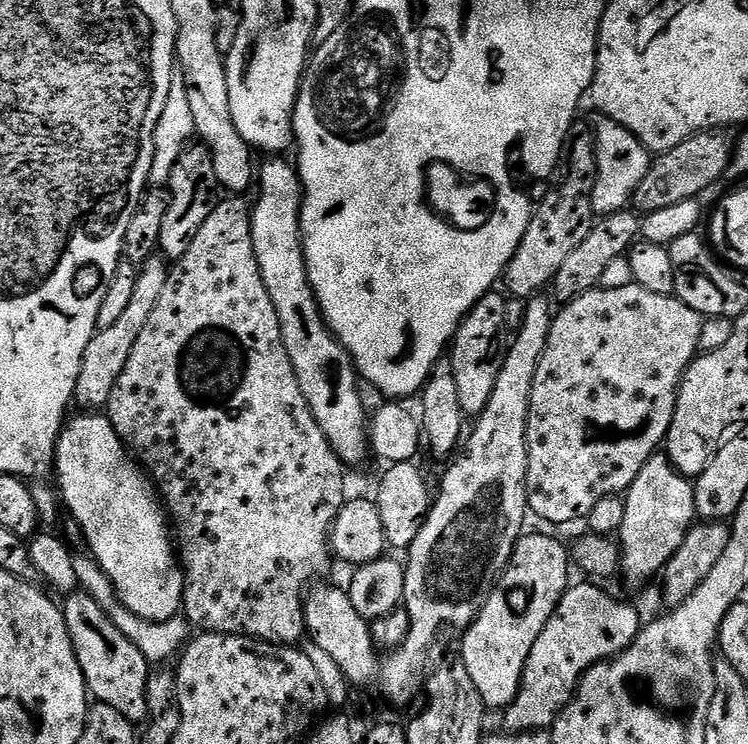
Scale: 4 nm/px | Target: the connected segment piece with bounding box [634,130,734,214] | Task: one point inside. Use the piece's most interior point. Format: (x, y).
(684, 172)

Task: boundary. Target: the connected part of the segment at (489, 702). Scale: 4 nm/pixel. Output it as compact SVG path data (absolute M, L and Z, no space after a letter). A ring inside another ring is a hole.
M531 534L521 536L516 543L512 563L489 592L487 600L480 608L479 616L463 633L464 645L460 648L459 659L466 666L466 674L470 674L470 682L474 682L485 709L507 710L514 702L522 682L526 658L530 658L530 650L534 642L538 642L538 634L542 634L542 630L554 614L556 604L570 587L568 568L570 569L569 549L565 545L563 548L554 537L531 536Z

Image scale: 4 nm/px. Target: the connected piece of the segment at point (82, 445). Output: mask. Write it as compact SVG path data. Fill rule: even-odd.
M73 415L65 423L56 443L54 484L59 499L66 512L76 519L75 527L82 533L86 544L88 540L92 547L91 555L100 569L111 578L122 603L134 614L138 614L138 618L168 620L181 611L184 603L184 574L174 551L174 540L170 535L170 524L160 494L148 473L133 459L129 449L118 438L107 415L80 415L84 416Z

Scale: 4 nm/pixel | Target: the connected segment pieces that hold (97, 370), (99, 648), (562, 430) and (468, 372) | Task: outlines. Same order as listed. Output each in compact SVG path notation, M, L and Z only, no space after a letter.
M153 258L144 263L137 271L134 298L130 298L130 306L126 306L126 314L122 314L122 318L118 318L114 326L99 329L92 337L90 346L86 346L74 397L75 403L77 405L80 403L84 407L81 409L107 409L110 394L114 394L114 386L118 386L118 378L122 378L122 370L130 358L130 350L134 350L134 342L138 342L138 334L142 334L142 326L146 326L154 306L158 306L158 298L162 290L166 290L169 271L169 265L160 258Z
M77 590L63 601L62 611L66 618L66 630L70 630L70 642L74 654L78 658L78 666L82 666L82 674L86 678L86 686L93 701L114 706L122 718L126 718L133 726L140 726L147 721L146 682L150 665L148 660L110 622L110 618L83 590Z
M635 282L620 289L597 286L563 305L555 313L546 350L538 362L538 374L534 374L528 411L528 507L533 517L541 516L552 524L572 524L575 520L583 521L587 518L590 510L598 506L598 502L627 493L634 478L638 478L638 474L646 466L646 462L651 456L657 455L659 448L656 447L659 444L661 447L667 441L670 422L676 409L676 394L685 370L698 355L698 334L702 334L703 325L702 317L690 310L690 306L677 300L675 295L650 294L650 290L642 290L642 286Z
M493 290L487 292L479 302L468 311L468 317L462 321L459 330L456 331L456 337L453 338L450 345L450 359L452 369L454 370L454 383L458 386L458 402L462 402L462 410L465 417L475 418L486 410L490 398L494 394L494 382L498 382L498 374L502 370L505 349L502 345L505 343L504 330L506 331L506 306L505 297L499 296L499 291Z

